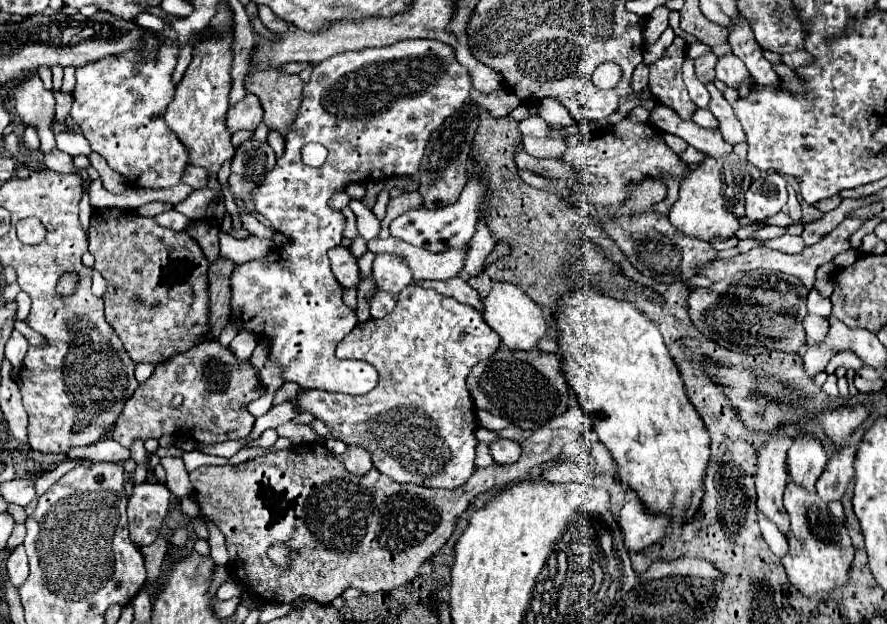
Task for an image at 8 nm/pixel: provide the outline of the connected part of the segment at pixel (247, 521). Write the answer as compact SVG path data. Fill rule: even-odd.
M539 428L539 430L535 430L527 440L523 440L519 462L509 464L509 466L503 466L503 464L493 462L493 464L487 466L487 468L477 468L475 474L471 476L471 480L465 484L465 488L455 488L455 490L431 490L431 488L415 486L415 484L397 484L395 480L389 480L389 476L381 474L381 472L375 470L375 468L369 470L365 476L347 474L343 462L341 462L339 458L335 458L335 456L325 448L325 444L321 444L321 442L289 446L287 450L269 450L267 454L261 454L261 456L257 456L257 458L253 458L253 460L247 460L247 462L241 462L241 464L235 464L235 466L229 466L229 464L227 464L227 466L201 466L201 468L193 470L193 472L189 474L189 478L191 478L191 484L193 484L193 488L195 488L195 492L197 492L197 504L199 504L201 514L203 514L207 520L215 522L215 524L221 528L221 532L225 534L225 538L227 538L227 550L229 550L229 556L231 556L229 564L235 566L235 576L239 578L239 582L241 582L245 588L247 588L247 580L249 580L249 582L251 582L251 588L255 590L255 594L257 594L261 600L269 600L269 602L277 602L277 604L287 604L287 602L295 600L295 598L301 596L301 594L307 594L307 596L315 598L319 604L331 604L347 586L353 586L353 588L357 588L357 590L361 590L361 592L379 592L379 590L393 590L393 588L397 588L397 586L407 584L407 576L413 574L413 578L415 578L415 576L417 576L417 568L419 568L425 560L429 560L429 558L447 542L447 538L449 538L451 532L453 532L453 526L455 526L457 516L459 516L463 510L467 510L467 506L471 504L471 500L473 500L477 494L487 492L487 490L491 490L493 486L495 486L495 488L501 488L501 486L507 486L507 484L511 484L511 482L529 478L529 468L539 466L539 464L543 464L543 462L549 462L549 460L557 458L557 456L561 454L563 446L565 446L567 442L575 440L575 438L577 438L577 432L573 432L573 430L549 430L549 428ZM275 544L285 544L285 546L289 544L289 548L291 548L291 550L289 550L289 556L291 556L291 566L289 566L289 570L277 568L277 566L267 558L267 548L271 548L271 546L275 546Z

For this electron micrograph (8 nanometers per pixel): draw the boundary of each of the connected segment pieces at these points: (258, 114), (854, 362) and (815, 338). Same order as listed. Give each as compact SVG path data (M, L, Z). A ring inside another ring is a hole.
M247 94L241 102L229 106L227 128L231 132L237 132L241 128L253 132L261 120L263 120L263 106L255 94Z
M843 352L843 354L837 354L831 362L829 362L829 366L825 368L825 372L827 374L833 374L837 368L847 368L847 370L855 370L855 368L861 368L861 366L865 366L863 364L863 360L861 358L857 358L853 352Z
M808 314L803 320L809 347L822 342L829 331L829 318Z

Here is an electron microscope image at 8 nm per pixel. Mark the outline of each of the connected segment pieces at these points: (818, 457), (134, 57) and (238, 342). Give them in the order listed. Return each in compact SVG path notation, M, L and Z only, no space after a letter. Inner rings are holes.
M799 434L793 440L793 446L789 448L787 456L791 480L797 480L797 484L805 484L805 488L813 492L813 484L817 482L817 476L821 474L821 468L825 468L827 460L821 440L811 434Z
M165 40L165 44L159 46L155 56L141 56L139 48L133 48L129 52L123 52L121 56L107 56L77 68L77 84L73 90L75 102L71 108L73 124L89 140L93 152L101 154L107 160L107 164L123 178L143 188L171 188L181 184L185 166L189 164L187 146L177 138L177 134L169 130L169 126L163 120L165 108L169 106L175 94L173 70L177 66L177 58L179 44Z
M241 332L235 336L235 340L231 342L231 348L239 358L239 362L245 362L251 357L253 344L257 344L257 336L253 332Z

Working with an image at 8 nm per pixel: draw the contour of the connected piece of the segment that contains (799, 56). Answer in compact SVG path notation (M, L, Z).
M801 50L793 53L781 54L781 60L784 64L794 70L795 68L805 66L805 64L812 62L813 57L808 52Z

